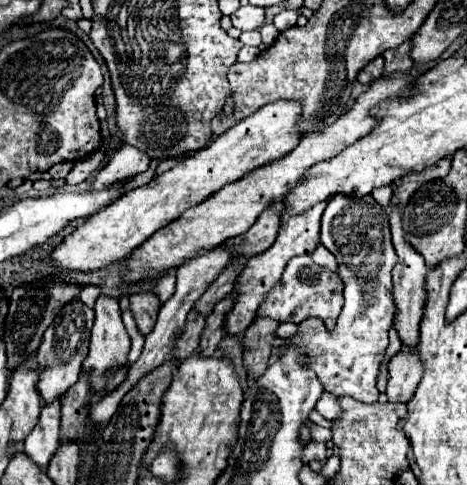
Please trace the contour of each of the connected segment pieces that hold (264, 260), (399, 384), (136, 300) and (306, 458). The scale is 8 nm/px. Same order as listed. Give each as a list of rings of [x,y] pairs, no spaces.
[[[319,203],[313,209],[309,209],[307,213],[303,213],[301,217],[293,217],[291,213],[283,211],[281,227],[279,227],[279,235],[277,235],[275,243],[265,253],[251,257],[245,263],[245,269],[239,273],[239,279],[235,281],[235,287],[233,287],[233,293],[231,293],[233,307],[225,317],[225,331],[229,335],[239,335],[253,323],[253,319],[257,315],[257,307],[263,303],[271,285],[275,285],[275,281],[279,281],[279,277],[281,277],[285,265],[289,263],[289,259],[315,251],[315,247],[319,245],[319,221],[321,221],[323,209],[325,209],[325,203]]]
[[[399,351],[389,361],[389,383],[387,383],[387,399],[393,403],[407,403],[419,381],[423,377],[423,363],[417,351]]]
[[[153,293],[131,295],[129,303],[131,303],[131,313],[133,313],[133,319],[135,319],[139,331],[143,335],[149,335],[157,321],[157,307],[159,307],[157,297]]]
[[[311,441],[311,443],[307,443],[305,447],[303,447],[303,455],[301,455],[301,461],[303,463],[311,463],[311,461],[315,461],[315,459],[325,459],[325,445],[323,443],[319,443],[319,441]]]

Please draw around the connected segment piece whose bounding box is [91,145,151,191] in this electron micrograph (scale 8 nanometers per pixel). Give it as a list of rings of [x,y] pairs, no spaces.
[[[123,145],[111,159],[109,163],[99,169],[99,173],[93,179],[91,191],[101,191],[107,189],[113,183],[125,181],[137,173],[143,173],[149,169],[151,159],[145,153],[139,153],[135,147],[131,145]]]

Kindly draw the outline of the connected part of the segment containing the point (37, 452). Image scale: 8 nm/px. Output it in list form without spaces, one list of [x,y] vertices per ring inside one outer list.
[[[59,401],[45,405],[41,409],[37,427],[29,433],[25,441],[25,453],[39,469],[47,469],[51,457],[59,447],[59,427],[61,427],[59,419],[61,419]]]

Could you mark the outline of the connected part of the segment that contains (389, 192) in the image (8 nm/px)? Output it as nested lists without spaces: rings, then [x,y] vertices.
[[[379,187],[379,189],[375,189],[375,193],[371,193],[371,197],[381,207],[389,207],[391,205],[391,199],[393,199],[393,189],[391,187]]]

